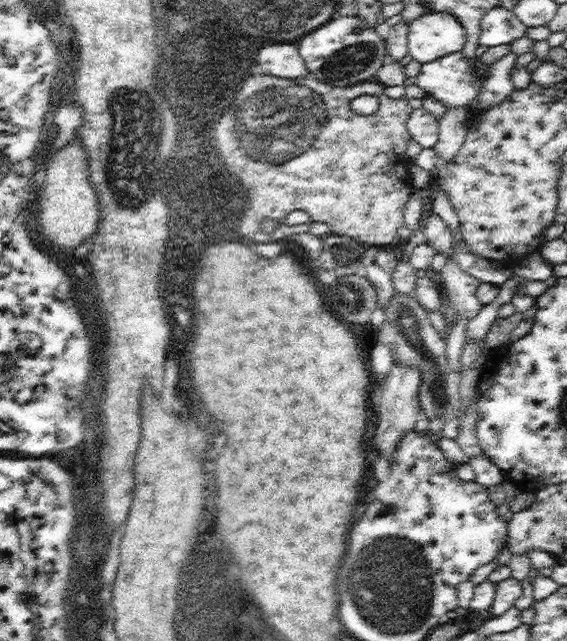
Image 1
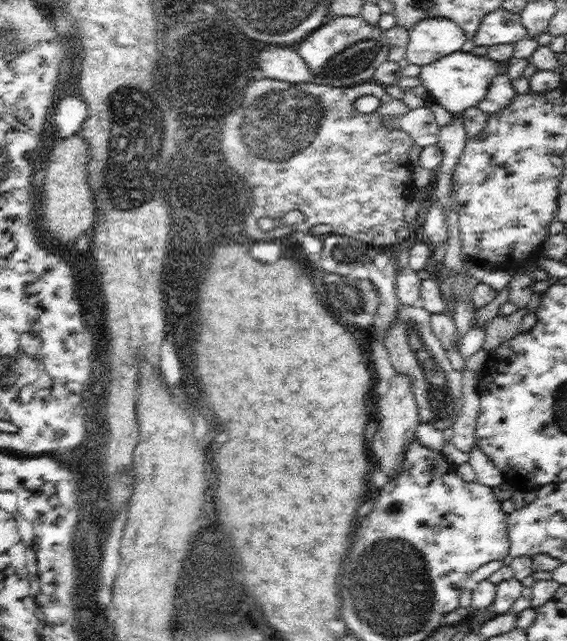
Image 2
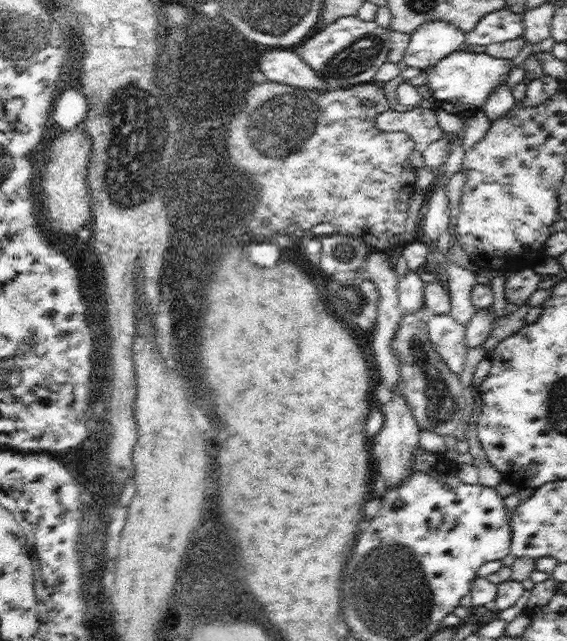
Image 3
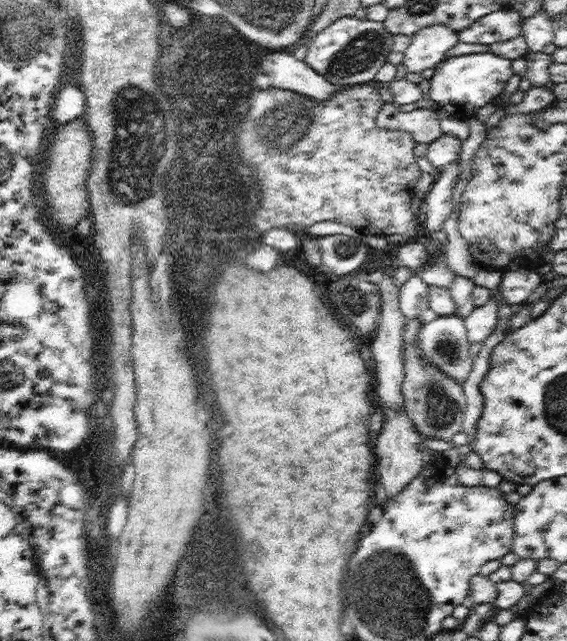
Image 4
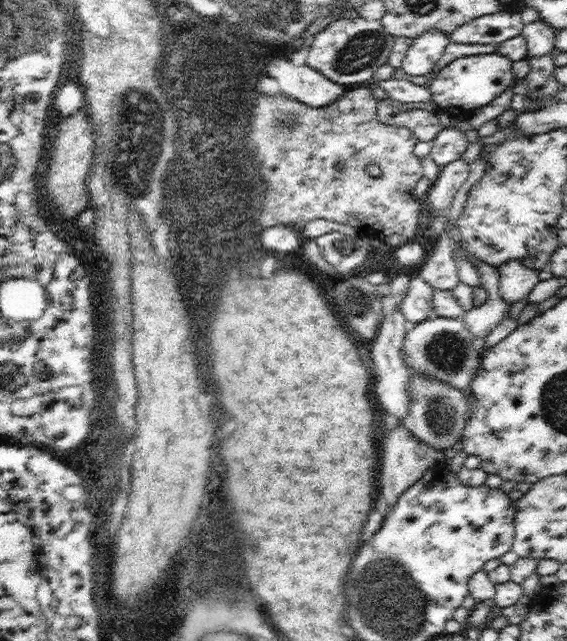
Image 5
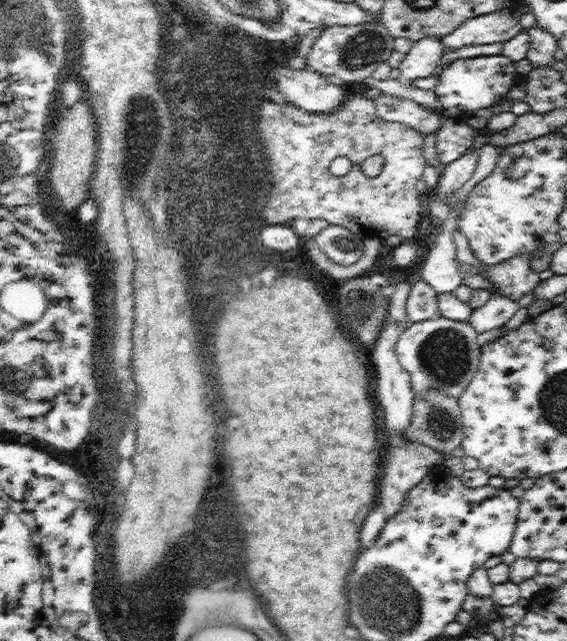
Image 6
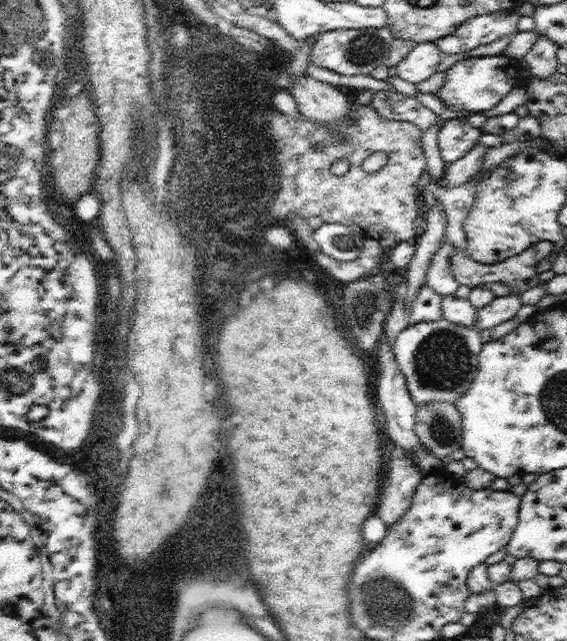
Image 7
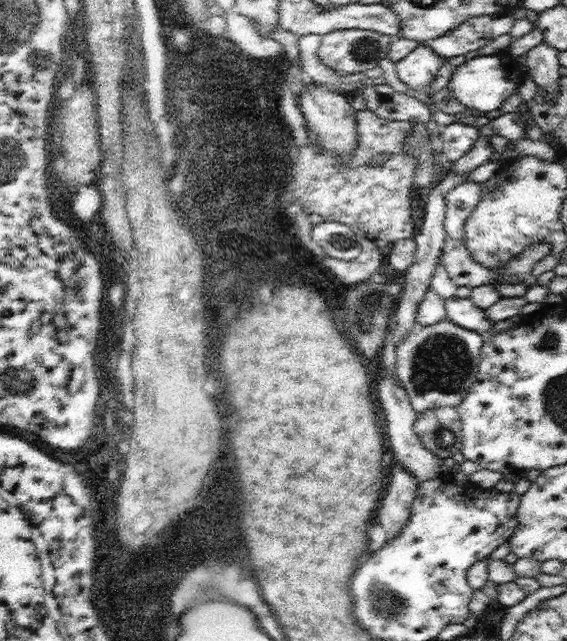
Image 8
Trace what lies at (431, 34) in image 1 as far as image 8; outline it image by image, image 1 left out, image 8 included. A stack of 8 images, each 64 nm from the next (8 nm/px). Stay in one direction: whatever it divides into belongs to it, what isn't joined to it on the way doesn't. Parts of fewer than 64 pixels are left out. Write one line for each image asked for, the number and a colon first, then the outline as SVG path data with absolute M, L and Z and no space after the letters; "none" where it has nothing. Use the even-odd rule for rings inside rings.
2: M427 18L417 22L409 32L409 46L405 52L405 64L427 66L443 56L449 56L465 48L465 34L457 24L445 18Z
3: M441 20L425 22L409 36L409 46L403 54L401 66L417 70L435 66L445 56L461 50L465 46L465 36L467 34L461 34L455 26Z
4: M431 24L417 30L411 36L411 44L405 50L403 66L407 72L423 72L425 68L437 66L443 60L443 54L459 42L457 32L447 26Z
5: M439 30L423 32L413 38L413 44L407 50L407 56L401 62L401 70L407 76L427 76L435 62L441 58L443 48L449 44L449 36Z
6: M421 38L417 40L407 56L397 66L403 82L413 82L415 78L431 76L433 68L439 66L439 58L443 54L441 38Z
7: M419 42L415 48L395 66L397 68L397 78L419 84L431 74L435 74L439 60L443 58L443 52L437 48L435 42Z
8: M419 44L413 52L409 52L403 60L395 64L397 78L409 88L425 94L429 84L433 82L437 70L441 66L441 56L433 52L433 48Z

